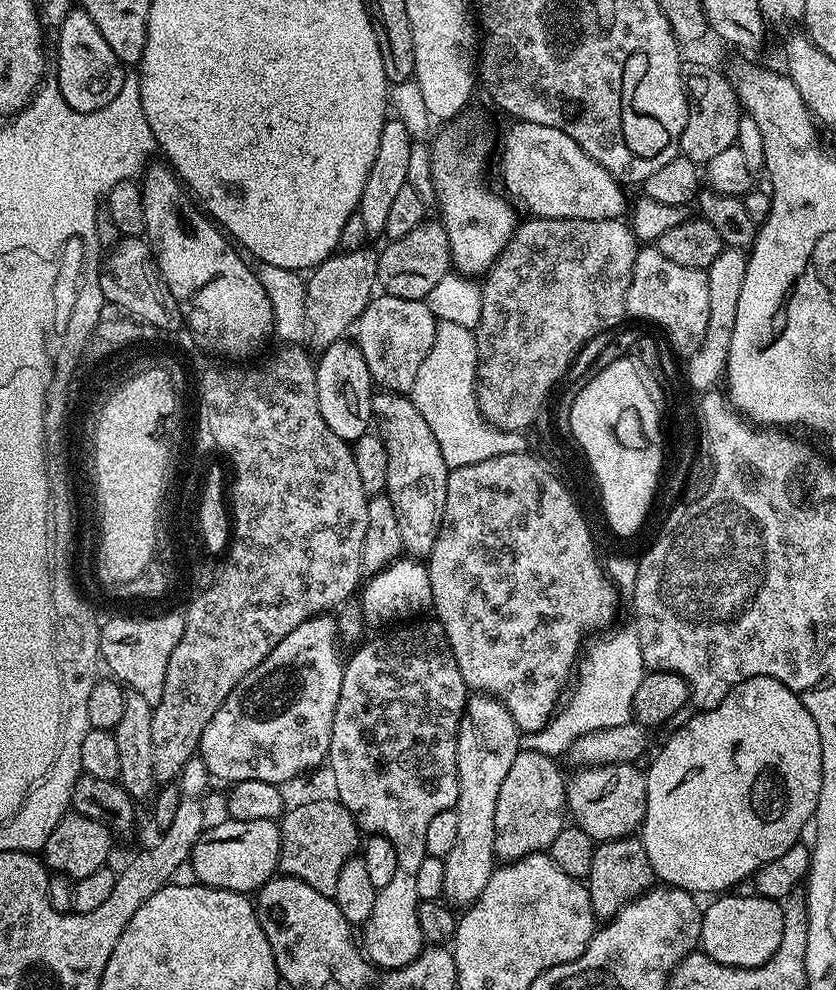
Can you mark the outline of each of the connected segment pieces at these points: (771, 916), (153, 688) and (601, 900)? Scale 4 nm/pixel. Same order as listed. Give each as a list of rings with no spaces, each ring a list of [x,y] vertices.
[[[720,894],[709,908],[703,909],[700,918],[700,942],[699,947],[711,960],[719,964],[725,964],[727,968],[753,968],[762,966],[778,950],[778,942],[782,942],[782,922],[784,910],[779,899],[772,896],[732,896],[736,894]]]
[[[179,611],[164,617],[134,616],[117,620],[114,616],[105,619],[100,629],[100,659],[103,667],[109,668],[111,675],[123,685],[128,692],[137,692],[153,706],[162,698],[162,686],[166,686],[166,666],[170,662],[170,654],[174,654],[174,646],[178,646],[178,638],[182,638],[184,616]]]
[[[625,838],[597,843],[594,862],[590,862],[590,874],[586,877],[586,883],[595,919],[607,922],[618,915],[631,900],[637,900],[654,884],[650,858],[646,858],[643,839]]]

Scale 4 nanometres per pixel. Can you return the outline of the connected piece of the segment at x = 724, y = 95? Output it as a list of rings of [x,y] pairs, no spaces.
[[[692,64],[683,69],[682,79],[684,81],[684,93],[688,99],[688,117],[686,126],[682,130],[680,139],[680,155],[690,158],[698,166],[703,166],[710,162],[721,150],[733,147],[738,134],[739,120],[742,115],[740,99],[736,96],[736,89],[733,81],[728,80],[716,68],[711,68],[708,64]]]

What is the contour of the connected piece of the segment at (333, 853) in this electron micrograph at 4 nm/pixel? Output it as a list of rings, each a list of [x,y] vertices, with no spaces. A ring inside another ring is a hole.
[[[339,799],[308,800],[305,804],[296,804],[285,811],[280,826],[280,866],[279,871],[293,876],[306,886],[314,886],[318,894],[335,897],[338,886],[338,874],[342,866],[357,855],[362,844],[361,825],[352,816],[352,812]]]

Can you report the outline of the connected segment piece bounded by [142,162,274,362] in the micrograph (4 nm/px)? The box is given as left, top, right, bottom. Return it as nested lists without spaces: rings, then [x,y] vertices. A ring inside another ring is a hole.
[[[149,163],[142,172],[142,191],[146,210],[144,231],[148,243],[152,245],[152,252],[156,256],[156,265],[160,268],[162,278],[166,286],[170,286],[170,294],[174,294],[174,302],[178,302],[180,313],[184,315],[187,331],[196,347],[213,357],[229,356],[232,359],[229,361],[232,362],[255,357],[252,355],[263,346],[264,339],[268,335],[271,337],[274,332],[270,300],[252,272],[251,263],[237,251],[233,241],[197,207],[193,197],[182,187],[181,181],[171,167],[167,163],[159,163]]]

